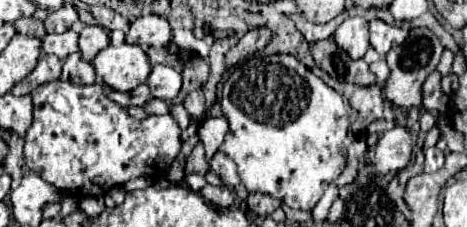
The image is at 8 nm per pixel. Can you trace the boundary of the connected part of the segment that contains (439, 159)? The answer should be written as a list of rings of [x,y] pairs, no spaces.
[[[428,148],[424,154],[426,154],[426,164],[424,164],[426,172],[434,172],[434,170],[442,168],[442,164],[444,164],[444,154],[442,154],[438,148]]]

